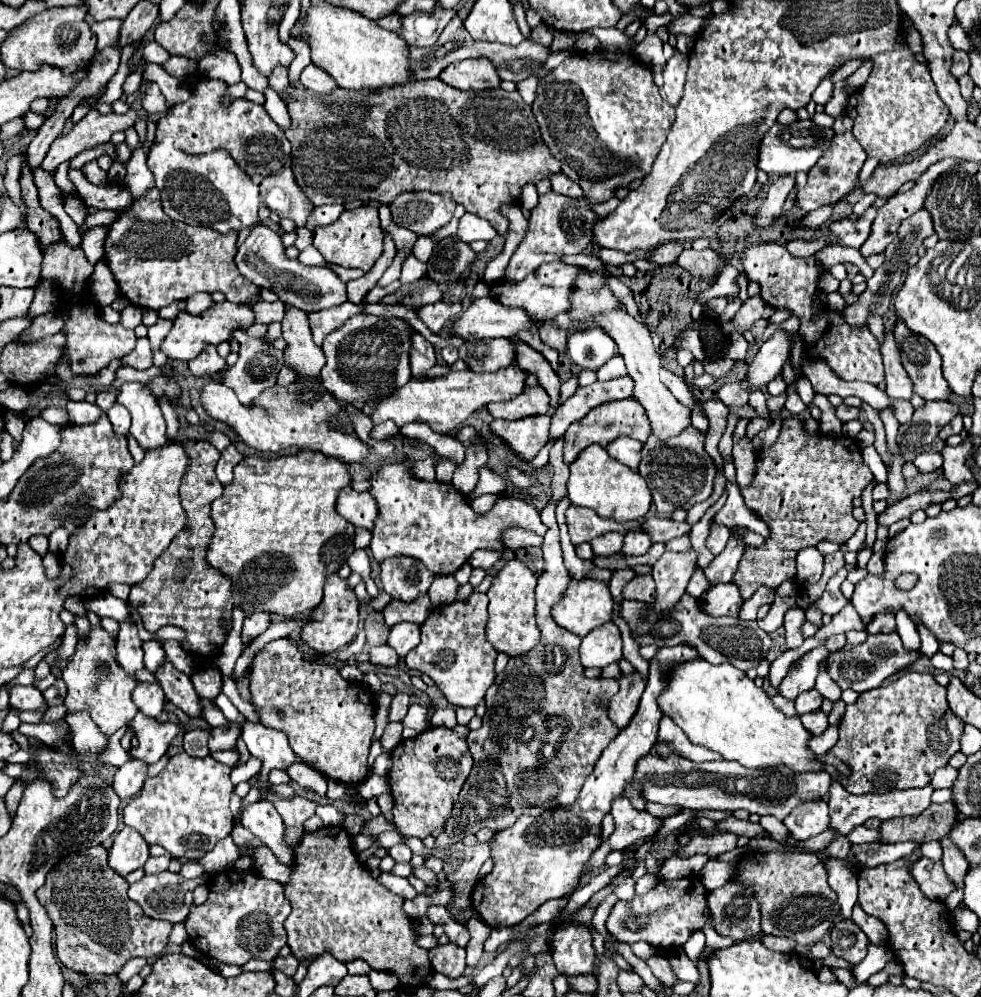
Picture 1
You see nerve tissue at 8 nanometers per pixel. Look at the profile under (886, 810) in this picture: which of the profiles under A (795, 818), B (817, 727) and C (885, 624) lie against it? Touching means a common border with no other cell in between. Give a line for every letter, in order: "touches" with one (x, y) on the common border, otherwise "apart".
A: touches (828, 816)
B: apart
C: apart

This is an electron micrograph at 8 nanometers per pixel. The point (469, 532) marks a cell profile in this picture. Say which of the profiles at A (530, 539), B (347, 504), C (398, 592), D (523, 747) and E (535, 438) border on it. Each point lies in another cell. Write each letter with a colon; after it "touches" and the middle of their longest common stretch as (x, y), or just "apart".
A: touches (518, 527)
B: touches (376, 506)
C: touches (413, 557)
D: touches (544, 524)
E: apart

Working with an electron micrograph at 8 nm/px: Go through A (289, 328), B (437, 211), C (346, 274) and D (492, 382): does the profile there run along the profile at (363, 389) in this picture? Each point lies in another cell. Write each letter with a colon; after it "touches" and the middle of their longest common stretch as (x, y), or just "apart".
A: touches (324, 361)
B: apart
C: apart
D: touches (392, 391)

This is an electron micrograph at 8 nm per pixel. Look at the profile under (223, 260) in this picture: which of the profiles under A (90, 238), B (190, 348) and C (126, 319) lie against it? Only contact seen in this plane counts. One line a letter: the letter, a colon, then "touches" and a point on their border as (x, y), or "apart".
A: touches (102, 242)
B: touches (235, 303)
C: touches (135, 305)

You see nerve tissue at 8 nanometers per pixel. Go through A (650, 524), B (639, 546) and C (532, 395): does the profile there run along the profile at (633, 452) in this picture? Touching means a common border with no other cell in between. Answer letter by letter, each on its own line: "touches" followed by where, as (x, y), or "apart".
A: apart
B: apart
C: apart

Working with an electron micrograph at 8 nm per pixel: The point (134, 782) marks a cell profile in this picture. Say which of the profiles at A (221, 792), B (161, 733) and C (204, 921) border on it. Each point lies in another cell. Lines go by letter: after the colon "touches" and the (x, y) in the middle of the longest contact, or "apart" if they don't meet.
A: touches (139, 790)
B: touches (140, 760)
C: apart

